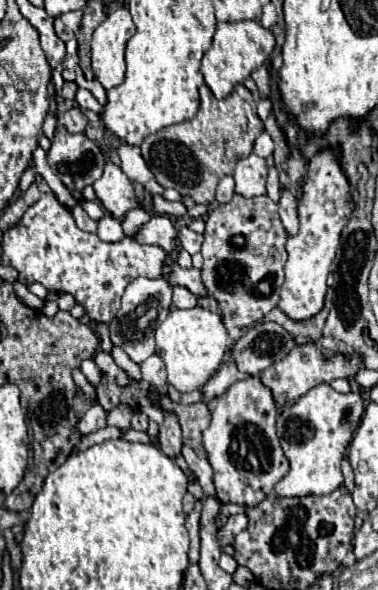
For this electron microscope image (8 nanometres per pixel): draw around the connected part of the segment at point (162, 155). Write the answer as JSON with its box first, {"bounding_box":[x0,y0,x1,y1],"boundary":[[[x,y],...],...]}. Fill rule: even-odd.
{"bounding_box":[140,85,264,205],"boundary":[[[202,85],[200,87],[200,109],[198,109],[196,117],[190,119],[190,121],[184,121],[184,123],[178,123],[178,125],[170,125],[166,129],[160,129],[160,131],[148,135],[142,141],[140,149],[142,149],[142,157],[146,159],[148,167],[156,175],[156,181],[164,189],[172,187],[178,193],[190,195],[196,203],[206,203],[208,205],[210,201],[214,201],[214,193],[216,193],[218,181],[224,175],[234,175],[236,163],[242,157],[250,155],[252,145],[254,145],[256,137],[262,131],[264,131],[264,125],[262,125],[262,121],[256,115],[256,103],[251,92],[244,85],[237,85],[228,97],[221,100],[214,99],[212,91],[206,85]]]}

